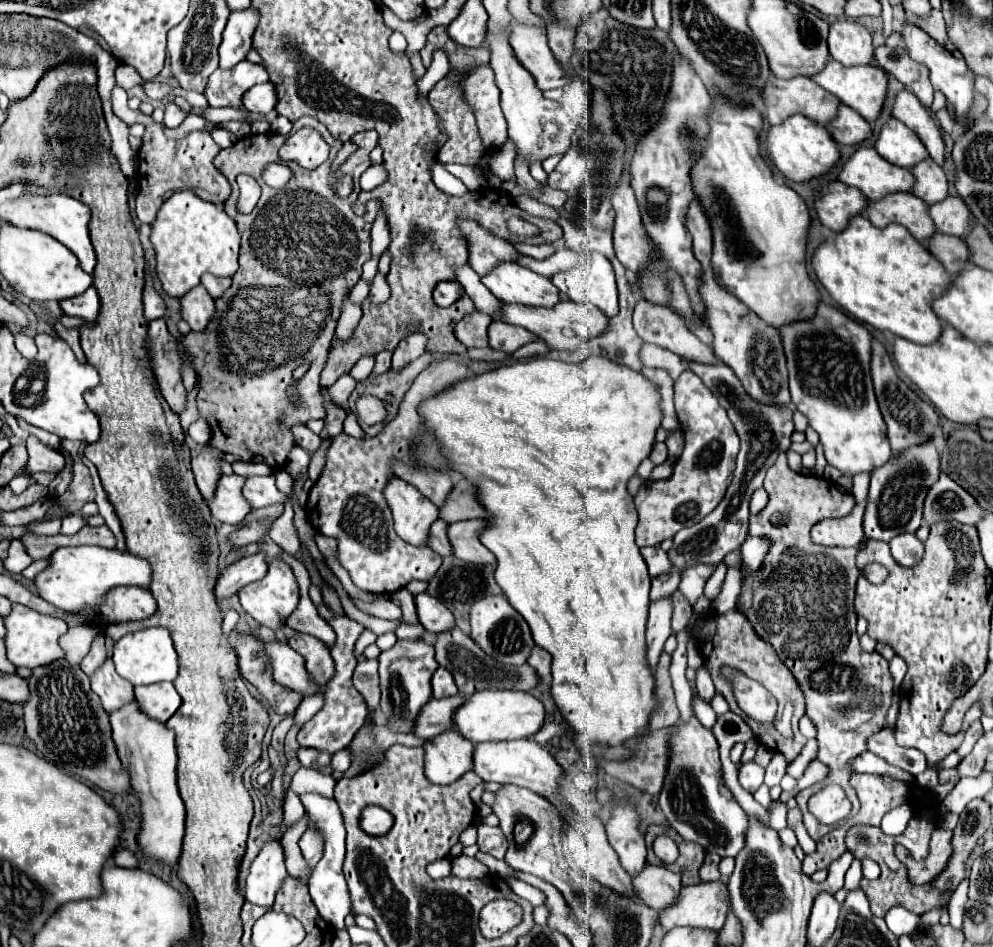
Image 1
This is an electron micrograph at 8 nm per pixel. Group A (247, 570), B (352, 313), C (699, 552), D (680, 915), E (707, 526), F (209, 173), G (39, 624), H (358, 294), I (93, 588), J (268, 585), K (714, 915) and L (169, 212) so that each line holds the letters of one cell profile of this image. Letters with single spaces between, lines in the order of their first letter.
A
B
C E
D K
F
G
H
I
J
L

